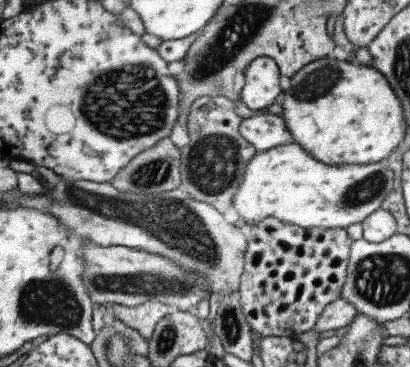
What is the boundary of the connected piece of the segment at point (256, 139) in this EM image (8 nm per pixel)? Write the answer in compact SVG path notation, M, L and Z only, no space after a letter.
M272 113L244 118L239 133L256 147L257 152L292 143L292 135L282 116Z

